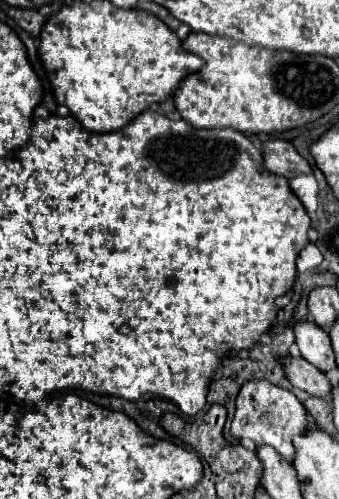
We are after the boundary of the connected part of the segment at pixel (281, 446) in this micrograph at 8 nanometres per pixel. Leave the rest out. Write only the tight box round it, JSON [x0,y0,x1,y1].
[231,381,311,463]

